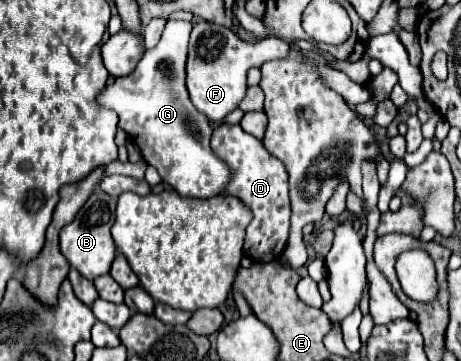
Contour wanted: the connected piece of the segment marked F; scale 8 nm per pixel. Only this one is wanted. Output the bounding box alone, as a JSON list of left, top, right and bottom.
[187,20,289,122]

